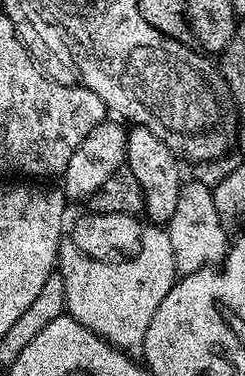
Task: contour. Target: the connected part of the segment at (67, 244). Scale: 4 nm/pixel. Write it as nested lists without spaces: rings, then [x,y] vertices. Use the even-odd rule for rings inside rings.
[[[157,224],[141,229],[140,248],[127,260],[92,259],[79,250],[71,235],[65,234],[59,240],[56,272],[63,282],[67,315],[131,356],[143,353],[150,321],[178,279],[170,236]]]

